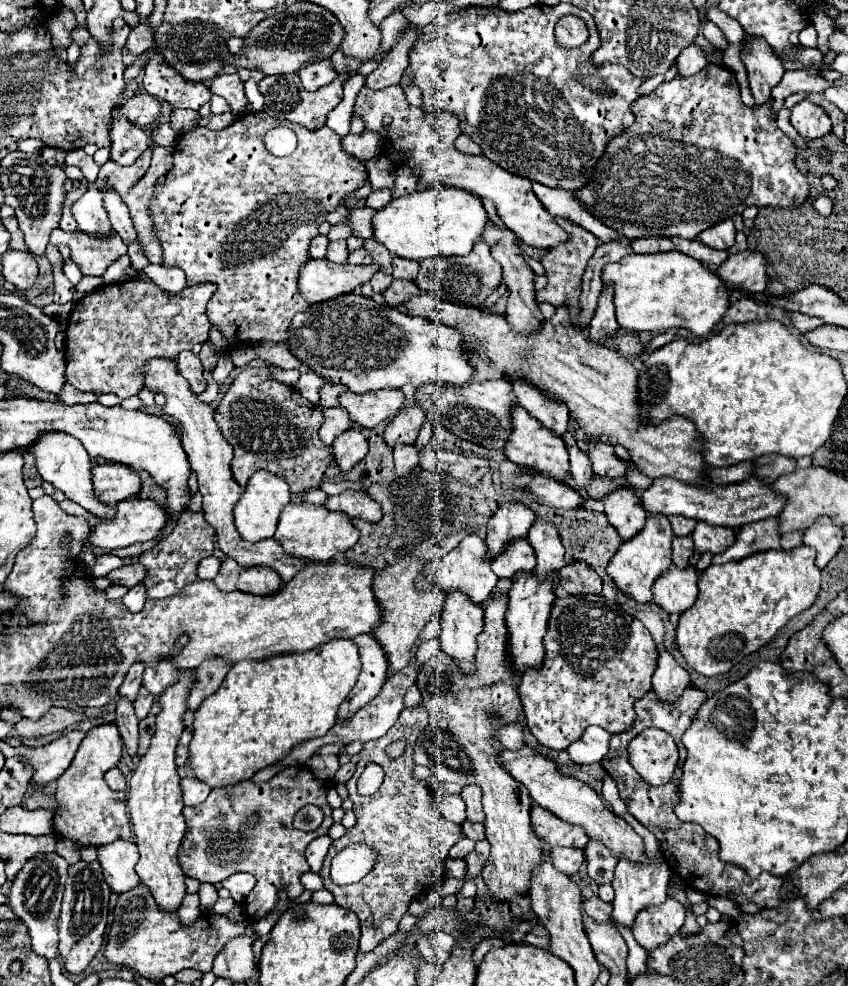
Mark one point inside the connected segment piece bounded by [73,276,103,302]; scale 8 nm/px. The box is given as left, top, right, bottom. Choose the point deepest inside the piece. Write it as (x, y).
(88, 284)

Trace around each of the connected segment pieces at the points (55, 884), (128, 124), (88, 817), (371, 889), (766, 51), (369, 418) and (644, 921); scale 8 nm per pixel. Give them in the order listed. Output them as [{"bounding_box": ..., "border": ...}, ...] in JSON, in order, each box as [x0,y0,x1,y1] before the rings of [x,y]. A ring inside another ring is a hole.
[{"bounding_box":[9,854,69,960],"border":[[[39,854],[37,858],[27,860],[27,864],[19,870],[17,878],[11,884],[9,906],[29,928],[33,952],[45,956],[47,960],[57,958],[57,916],[61,912],[67,868],[69,864],[59,854]]]},{"bounding_box":[109,80,177,166],"border":[[[131,80],[123,92],[123,100],[117,104],[117,108],[113,110],[113,118],[109,124],[109,138],[111,138],[111,160],[121,164],[121,166],[129,166],[133,164],[147,148],[151,148],[153,144],[165,146],[165,148],[173,148],[177,134],[172,130],[169,123],[161,124],[156,132],[149,132],[137,128],[127,116],[123,116],[121,106],[141,94],[143,90],[139,88],[137,80]]]},{"bounding_box":[53,724,131,846],"border":[[[103,724],[103,726],[97,726],[93,728],[85,740],[81,742],[71,766],[57,778],[57,806],[59,810],[55,812],[53,816],[53,830],[75,842],[77,846],[105,846],[105,844],[111,844],[119,838],[123,840],[131,840],[131,822],[129,822],[129,816],[127,816],[127,802],[125,802],[125,792],[113,792],[103,776],[109,768],[115,768],[117,762],[121,760],[121,754],[123,754],[123,740],[119,736],[119,728],[117,724]]]},{"bounding_box":[319,706,463,954],"border":[[[425,706],[419,708],[405,708],[405,712],[399,716],[395,728],[381,736],[379,740],[371,740],[365,744],[361,750],[361,760],[357,764],[355,776],[345,784],[349,790],[349,798],[353,800],[353,812],[357,814],[357,824],[345,832],[343,838],[335,840],[331,844],[331,850],[323,862],[323,868],[319,876],[325,882],[325,888],[333,894],[335,904],[349,908],[351,912],[357,914],[359,924],[361,924],[361,942],[359,942],[359,952],[367,954],[375,950],[385,938],[393,936],[395,930],[399,928],[399,922],[403,914],[407,912],[409,902],[433,888],[439,888],[443,882],[443,872],[445,872],[445,858],[449,848],[463,838],[463,830],[459,824],[447,822],[435,808],[435,798],[427,782],[413,778],[413,748],[415,748],[415,738],[421,734],[421,730],[429,724],[429,716]],[[395,740],[405,740],[407,750],[401,758],[391,760],[385,754],[385,748],[395,742]],[[367,764],[379,764],[385,770],[385,780],[379,788],[379,794],[375,796],[359,796],[357,792],[357,778],[365,770]],[[353,842],[365,842],[371,844],[379,852],[379,864],[371,870],[371,874],[365,876],[365,880],[351,884],[351,886],[337,886],[331,876],[329,876],[329,864],[331,858],[343,850],[347,844]]]},{"bounding_box":[741,36,785,104],"border":[[[747,36],[743,40],[741,60],[747,66],[749,86],[751,86],[755,104],[769,102],[771,90],[781,82],[785,72],[783,66],[779,64],[779,58],[773,54],[773,48],[759,38]]]},{"bounding_box":[339,390,405,428],"border":[[[375,390],[367,394],[343,392],[339,404],[349,412],[355,424],[375,428],[379,422],[393,418],[405,406],[405,394],[401,390]]]},{"bounding_box":[633,898,685,950],"border":[[[669,898],[659,908],[647,908],[639,912],[639,920],[635,920],[633,936],[645,950],[655,950],[661,944],[667,944],[679,932],[679,928],[683,926],[683,920],[685,920],[685,908],[677,900]]]}]

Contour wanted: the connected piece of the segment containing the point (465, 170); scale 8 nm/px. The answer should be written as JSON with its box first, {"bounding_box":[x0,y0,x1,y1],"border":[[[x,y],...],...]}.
{"bounding_box":[355,86,569,250],"border":[[[367,86],[357,96],[355,112],[361,114],[365,128],[369,130],[381,130],[383,116],[391,116],[391,126],[383,126],[385,136],[385,154],[393,156],[395,152],[405,154],[405,164],[419,172],[419,180],[433,184],[447,184],[457,186],[469,192],[477,192],[483,198],[491,198],[497,206],[497,214],[503,220],[503,224],[517,234],[521,242],[533,248],[551,250],[563,242],[569,240],[569,234],[553,220],[553,216],[543,208],[543,204],[537,200],[537,196],[531,190],[531,180],[509,174],[507,170],[499,168],[497,164],[491,164],[485,156],[469,156],[463,152],[457,152],[453,146],[453,140],[461,134],[457,116],[451,116],[449,112],[423,112],[421,108],[415,108],[407,102],[407,96],[403,88],[391,86],[383,92],[371,92]]]}

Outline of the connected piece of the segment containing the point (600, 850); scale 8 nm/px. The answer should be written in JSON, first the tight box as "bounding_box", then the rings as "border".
{"bounding_box":[585,844,617,884],"border":[[[587,844],[585,848],[585,860],[587,860],[587,874],[597,884],[611,884],[613,872],[617,866],[615,856],[603,848],[603,844]]]}

